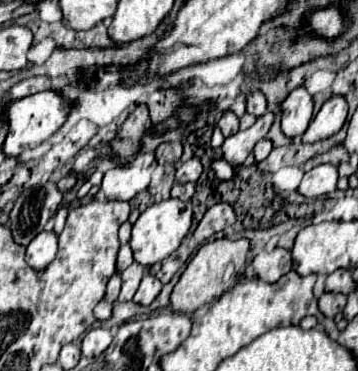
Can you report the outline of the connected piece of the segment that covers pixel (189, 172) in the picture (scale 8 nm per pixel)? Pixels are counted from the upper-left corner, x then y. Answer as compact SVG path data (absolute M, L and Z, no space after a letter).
M190 158L184 164L178 166L176 170L176 182L178 184L186 184L186 182L196 182L202 174L202 164L200 158Z

